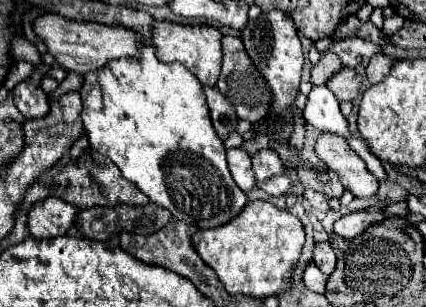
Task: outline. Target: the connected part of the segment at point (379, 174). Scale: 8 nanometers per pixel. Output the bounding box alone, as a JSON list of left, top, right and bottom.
[302,85,386,181]

